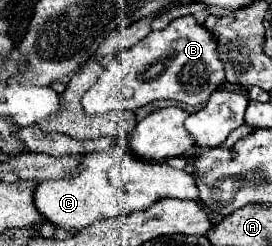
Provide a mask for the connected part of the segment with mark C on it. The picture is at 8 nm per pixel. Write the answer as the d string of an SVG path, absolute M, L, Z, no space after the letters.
M115 145L107 151L87 153L77 167L75 175L63 179L41 181L35 189L33 201L37 211L57 227L83 229L95 221L119 217L133 213L137 209L147 209L157 199L177 197L177 199L199 199L197 187L189 171L179 171L167 163L143 161L123 147Z

